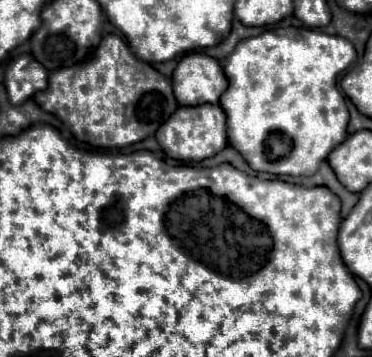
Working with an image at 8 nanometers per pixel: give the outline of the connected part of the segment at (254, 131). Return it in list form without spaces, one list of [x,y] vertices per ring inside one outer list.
[[[274,28],[238,42],[224,64],[224,74],[230,84],[220,98],[220,106],[228,116],[228,144],[234,146],[256,172],[312,176],[330,150],[348,136],[348,108],[338,90],[338,76],[354,58],[356,50],[346,38],[304,28]]]

